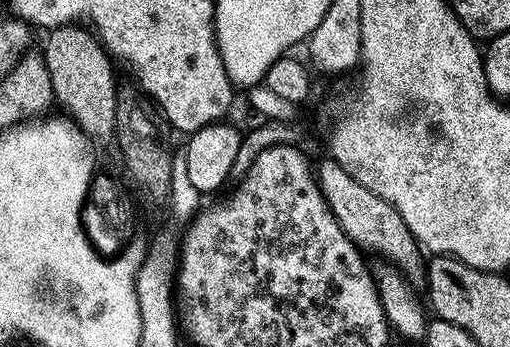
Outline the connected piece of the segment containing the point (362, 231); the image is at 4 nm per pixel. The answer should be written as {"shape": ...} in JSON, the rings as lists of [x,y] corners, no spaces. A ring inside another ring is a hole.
{"shape":[[[324,158],[323,164],[318,164],[317,178],[319,188],[323,190],[323,196],[327,199],[327,204],[331,206],[331,212],[337,217],[337,221],[343,226],[343,231],[350,237],[360,250],[372,251],[375,255],[380,255],[383,259],[388,259],[392,268],[398,269],[408,280],[422,280],[425,275],[425,258],[415,238],[409,233],[405,221],[401,221],[401,213],[389,205],[377,193],[365,189],[341,165],[337,165],[334,159]]]}

